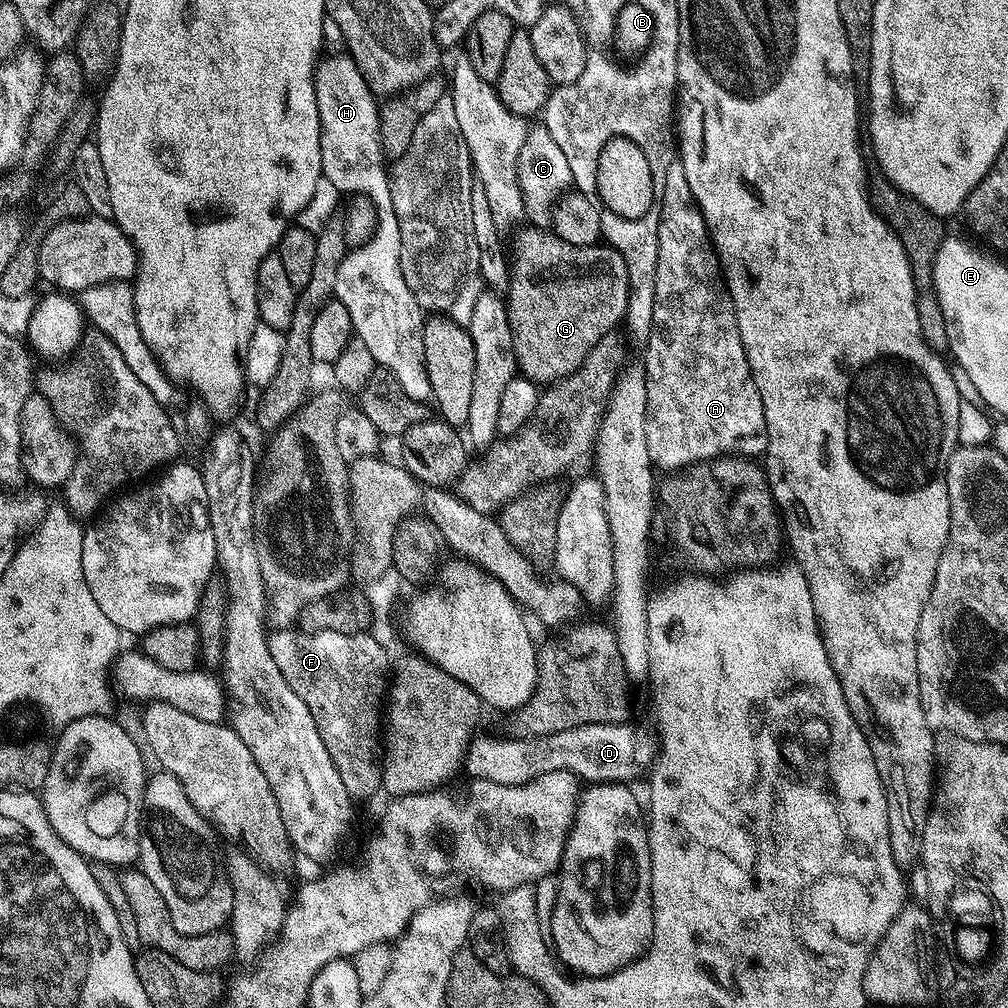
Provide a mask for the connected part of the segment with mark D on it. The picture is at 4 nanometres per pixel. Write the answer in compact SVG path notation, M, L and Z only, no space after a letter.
M627 723L622 724L587 724L586 726L578 726L570 730L562 730L554 734L546 734L545 736L529 736L527 738L507 738L508 740L494 740L490 736L477 735L472 743L468 745L468 755L466 757L466 772L468 768L468 776L477 780L489 780L490 782L498 782L499 784L529 784L532 780L538 779L542 774L550 774L554 770L566 770L573 772L575 776L579 776L581 781L591 782L592 784L624 784L636 772L636 736L628 729Z

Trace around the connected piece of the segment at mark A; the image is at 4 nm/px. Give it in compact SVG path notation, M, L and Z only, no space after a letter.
M666 166L666 186L662 186L662 208L660 219L664 228L658 226L658 278L654 278L654 322L652 333L646 347L643 349L642 363L646 374L646 446L650 450L650 458L657 469L684 468L707 462L729 454L741 458L756 458L766 450L768 435L766 434L766 414L762 410L762 398L758 394L758 386L754 386L754 378L750 374L750 366L746 362L746 350L742 346L742 338L736 321L734 302L724 284L724 274L720 267L720 257L716 255L716 248L712 244L712 237L708 234L708 227L704 221L704 214L696 207L696 200L690 190L690 182L686 182L686 170Z

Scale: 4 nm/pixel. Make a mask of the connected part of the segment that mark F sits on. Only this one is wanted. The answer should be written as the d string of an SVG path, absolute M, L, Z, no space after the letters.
M272 630L268 645L278 670L290 682L290 690L306 702L318 726L318 734L330 758L342 774L342 786L357 801L381 791L382 709L390 687L388 648L371 634L350 634L325 630L304 633L299 630Z

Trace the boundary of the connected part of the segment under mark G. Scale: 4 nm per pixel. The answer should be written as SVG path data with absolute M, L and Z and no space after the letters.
M524 226L524 229L513 238L512 248L510 244L510 267L506 272L506 281L508 280L506 303L508 317L510 318L510 330L514 338L516 367L519 375L523 376L525 380L533 382L565 380L567 376L574 374L574 370L578 370L578 366L582 366L582 362L586 362L586 354L590 354L590 350L594 350L594 346L598 346L598 342L602 342L602 338L606 338L606 334L616 332L621 327L626 314L626 302L628 301L628 291L630 290L630 278L626 274L626 262L622 258L622 254L618 254L618 250L614 250L610 246L600 247L570 245L569 242L563 241L562 238L556 236L552 230L535 226Z

